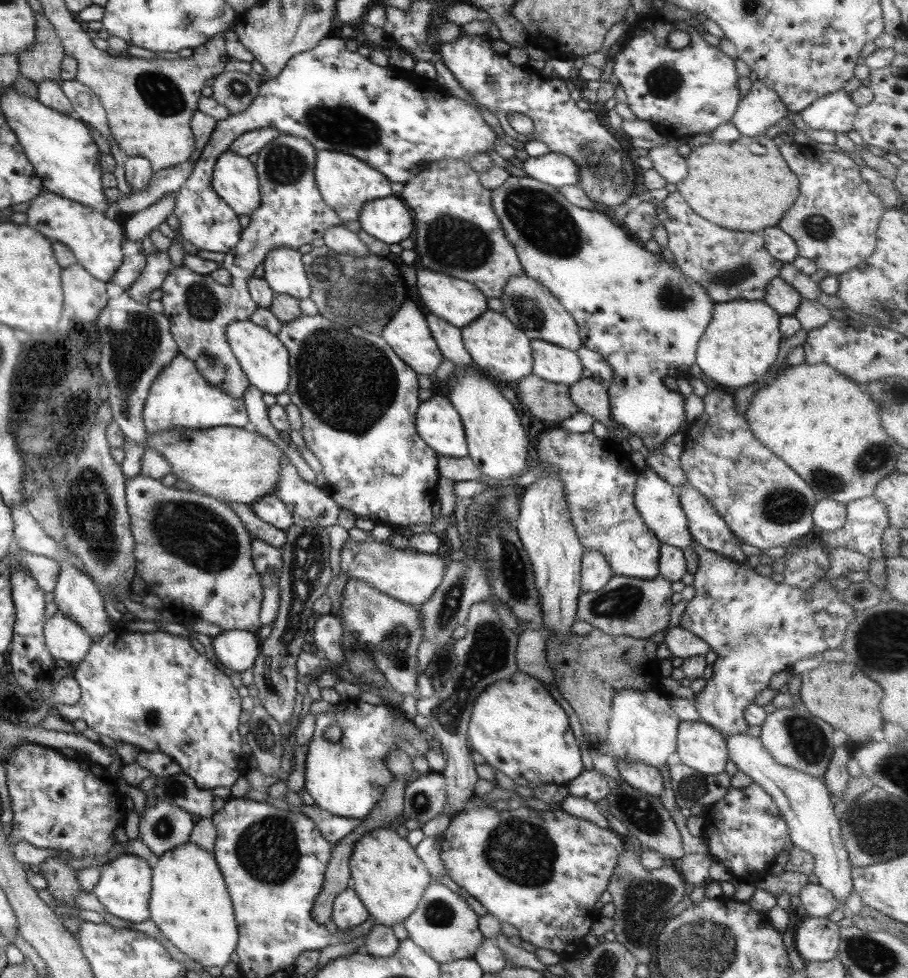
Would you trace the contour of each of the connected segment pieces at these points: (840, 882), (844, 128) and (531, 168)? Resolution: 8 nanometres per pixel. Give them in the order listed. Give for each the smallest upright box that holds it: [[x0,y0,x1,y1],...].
[[723,732,853,911],[800,89,858,133],[523,151,579,189]]

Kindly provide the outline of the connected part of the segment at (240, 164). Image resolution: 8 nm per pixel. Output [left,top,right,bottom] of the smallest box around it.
[212,150,261,216]

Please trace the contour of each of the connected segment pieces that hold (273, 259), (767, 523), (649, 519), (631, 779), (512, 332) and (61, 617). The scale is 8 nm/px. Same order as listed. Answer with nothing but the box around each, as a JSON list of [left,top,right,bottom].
[[262,246,311,299],[680,391,817,550],[635,468,692,549],[618,760,664,798],[461,309,532,383],[44,611,93,665]]

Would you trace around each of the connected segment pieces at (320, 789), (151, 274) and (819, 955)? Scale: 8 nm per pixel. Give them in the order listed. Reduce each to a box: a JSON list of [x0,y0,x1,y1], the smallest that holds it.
[[305,700,408,819],[127,250,172,305],[794,917,841,961]]

